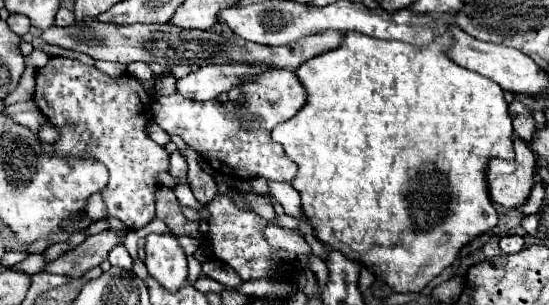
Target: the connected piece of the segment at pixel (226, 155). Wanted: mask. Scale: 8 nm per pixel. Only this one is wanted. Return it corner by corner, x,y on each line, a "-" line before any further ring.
272,69
266,71
264,75
252,79
250,83
242,85
244,97
240,101
228,101
228,103
220,103
220,101
192,101
186,99
178,93
170,95
170,97
154,97
152,99
152,113
154,113
154,121
172,135
178,135
184,139
186,145
190,145
192,149
198,151
198,155
216,171
216,167
226,175
226,177
236,177
236,179
254,179
254,177
264,177
270,181
292,181
296,175
296,163
292,165
292,161
284,155
282,147
278,143
272,141
270,131
274,129
274,125
288,121
290,117
294,117
300,107
304,107
306,103
306,89
304,85
298,81
298,75
294,71
288,69

